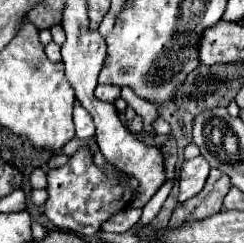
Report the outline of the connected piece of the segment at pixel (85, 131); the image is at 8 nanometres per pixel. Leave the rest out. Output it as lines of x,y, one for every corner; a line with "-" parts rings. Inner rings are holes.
79,105
73,111
73,121
75,121
75,131
79,139
89,139
95,135
95,123
91,119
91,115

